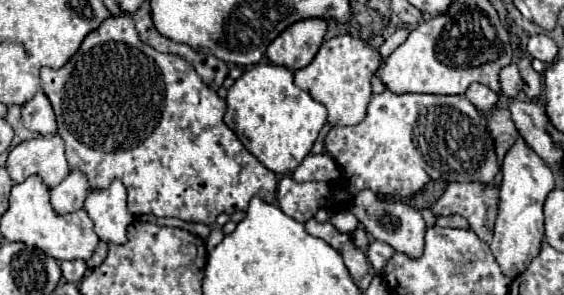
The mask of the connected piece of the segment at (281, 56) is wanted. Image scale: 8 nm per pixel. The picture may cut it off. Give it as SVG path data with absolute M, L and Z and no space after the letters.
M311 17L289 25L269 47L267 57L275 65L283 65L297 71L313 61L321 41L327 33L327 21L321 17Z

